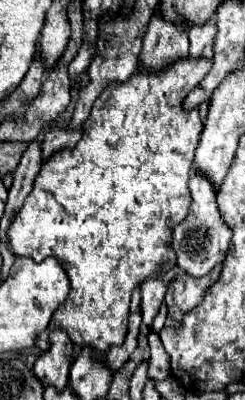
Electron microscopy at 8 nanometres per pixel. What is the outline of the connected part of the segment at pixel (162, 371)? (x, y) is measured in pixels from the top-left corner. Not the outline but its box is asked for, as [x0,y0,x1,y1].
[149,332,169,380]

